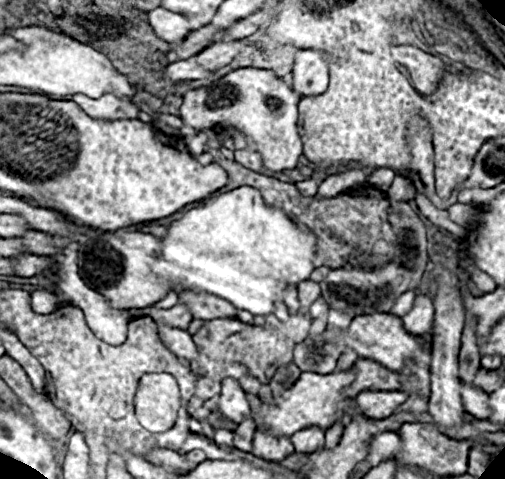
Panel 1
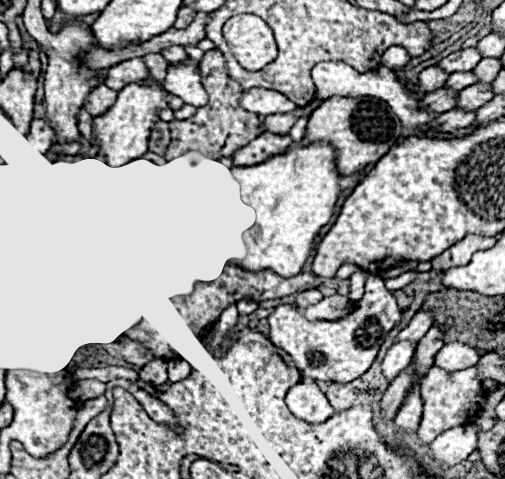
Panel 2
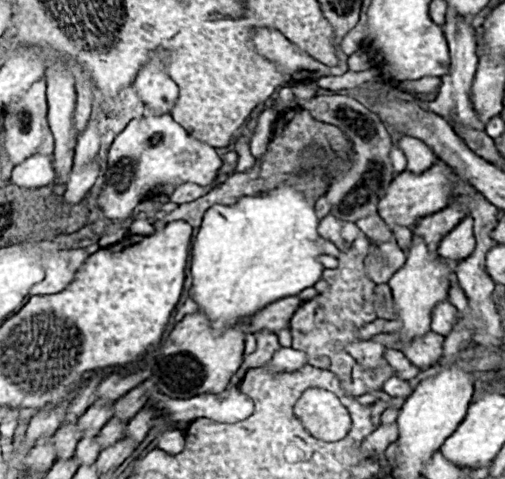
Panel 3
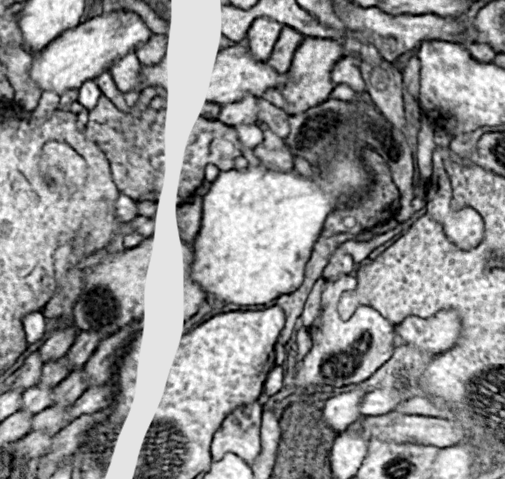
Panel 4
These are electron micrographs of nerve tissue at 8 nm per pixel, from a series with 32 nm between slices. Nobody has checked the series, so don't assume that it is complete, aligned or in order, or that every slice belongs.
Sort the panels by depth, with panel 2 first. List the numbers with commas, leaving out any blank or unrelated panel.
2, 1, 3, 4

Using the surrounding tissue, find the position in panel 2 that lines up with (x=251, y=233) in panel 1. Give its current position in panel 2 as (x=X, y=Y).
(x=266, y=237)

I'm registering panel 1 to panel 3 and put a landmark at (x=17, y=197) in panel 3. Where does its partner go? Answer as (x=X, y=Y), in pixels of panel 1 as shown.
(x=141, y=28)

